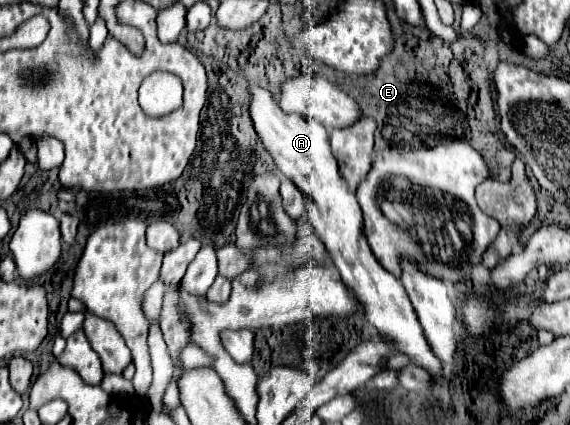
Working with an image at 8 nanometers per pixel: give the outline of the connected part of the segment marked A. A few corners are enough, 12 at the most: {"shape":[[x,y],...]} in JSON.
{"shape":[[251,86],[251,118],[363,318],[443,374],[373,258],[327,130]]}

